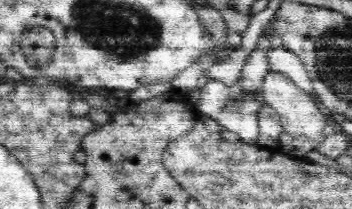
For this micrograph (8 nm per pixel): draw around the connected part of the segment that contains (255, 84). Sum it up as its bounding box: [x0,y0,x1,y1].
[237,33,271,94]

